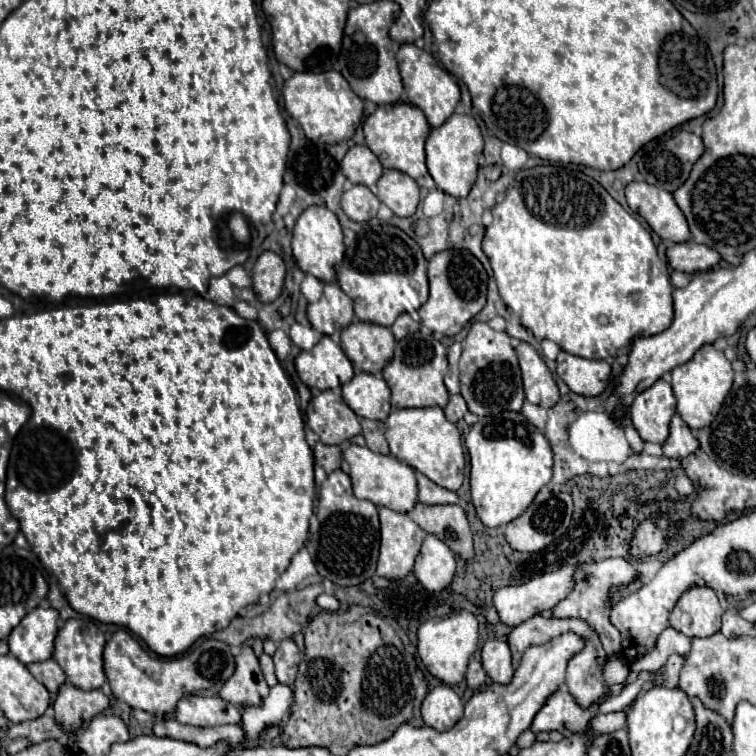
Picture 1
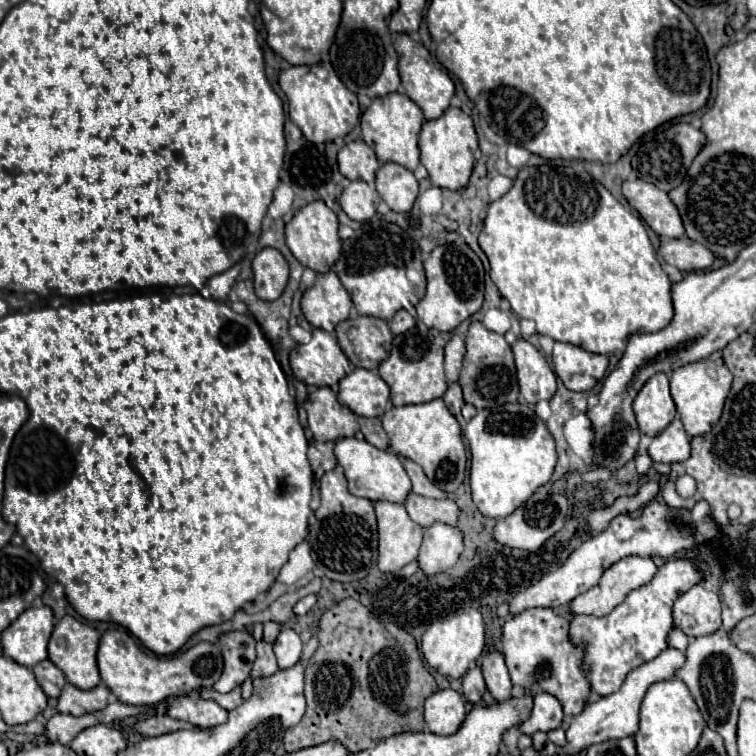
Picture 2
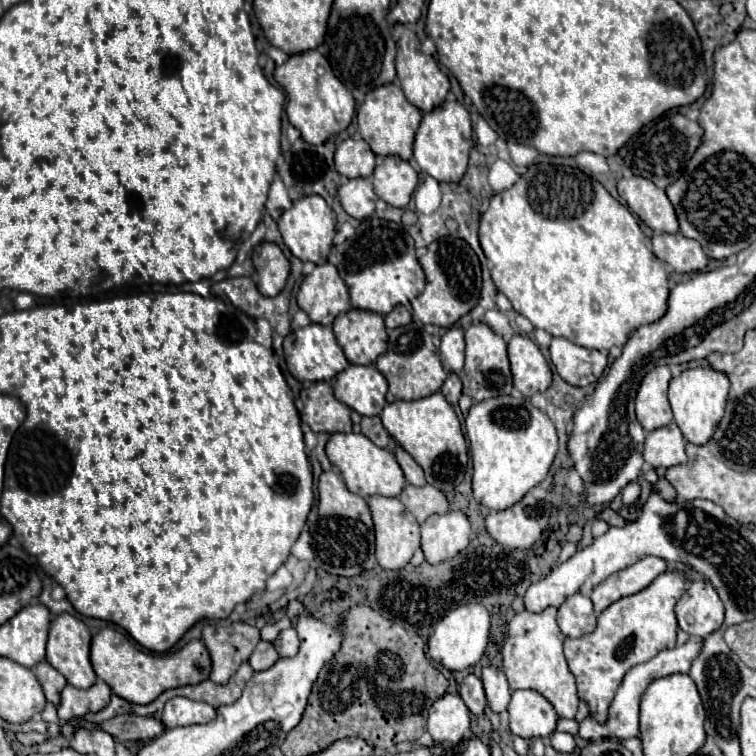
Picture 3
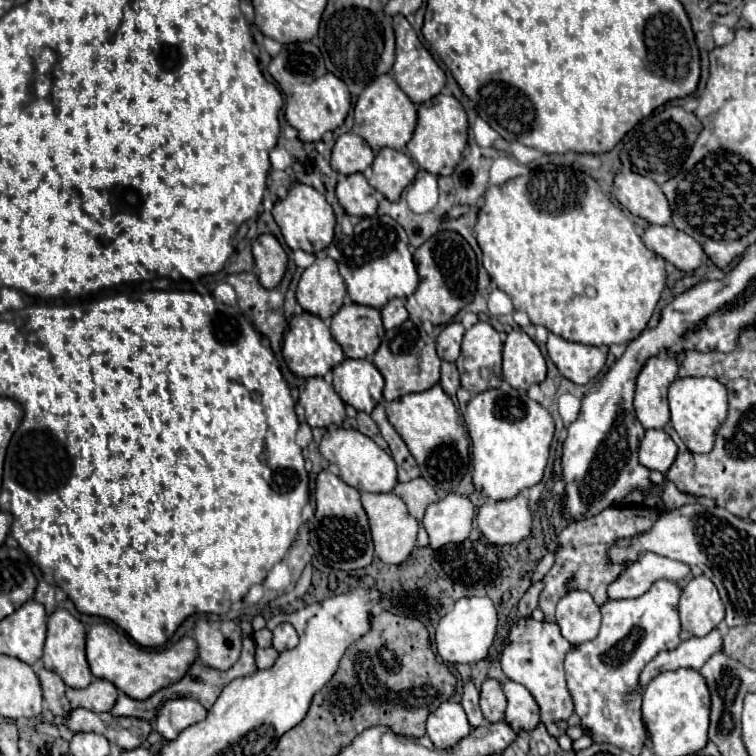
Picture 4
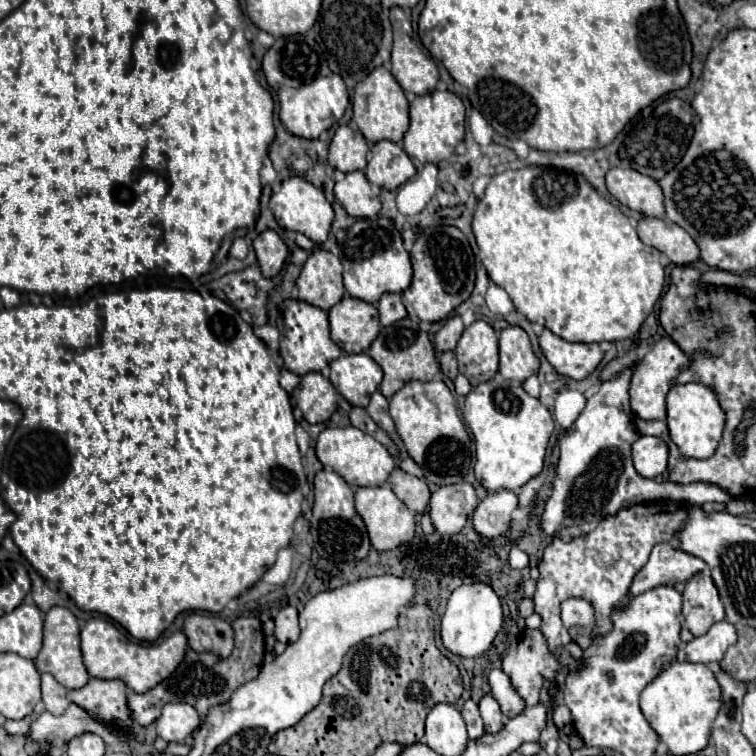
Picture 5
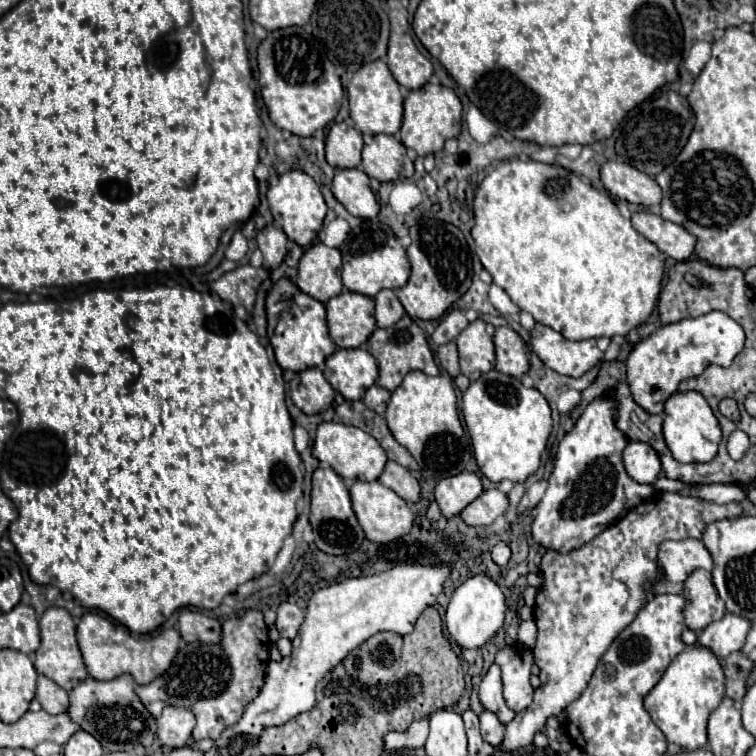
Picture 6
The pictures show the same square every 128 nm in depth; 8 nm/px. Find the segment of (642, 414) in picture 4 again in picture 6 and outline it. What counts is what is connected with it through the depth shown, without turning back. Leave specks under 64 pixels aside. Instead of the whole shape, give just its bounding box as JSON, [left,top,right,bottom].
[626,312,746,414]

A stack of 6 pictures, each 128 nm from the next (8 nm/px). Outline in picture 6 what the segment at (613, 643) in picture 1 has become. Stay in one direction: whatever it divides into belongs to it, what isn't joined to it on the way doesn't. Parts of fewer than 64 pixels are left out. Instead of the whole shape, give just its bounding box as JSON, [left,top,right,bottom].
[658,538,714,582]

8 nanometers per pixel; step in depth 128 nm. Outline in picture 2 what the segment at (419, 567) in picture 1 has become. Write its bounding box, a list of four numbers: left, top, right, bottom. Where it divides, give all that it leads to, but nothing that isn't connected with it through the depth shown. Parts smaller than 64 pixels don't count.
[420,522,464,574]

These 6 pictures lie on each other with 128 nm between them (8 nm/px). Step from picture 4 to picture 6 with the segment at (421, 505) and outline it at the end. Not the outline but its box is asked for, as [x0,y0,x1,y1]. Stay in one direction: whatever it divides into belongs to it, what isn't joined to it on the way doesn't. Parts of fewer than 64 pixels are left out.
[378,460,420,504]

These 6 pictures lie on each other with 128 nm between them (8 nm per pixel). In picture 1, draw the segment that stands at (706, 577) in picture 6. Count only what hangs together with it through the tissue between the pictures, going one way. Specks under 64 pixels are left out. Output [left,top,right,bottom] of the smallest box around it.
[670,588,724,638]

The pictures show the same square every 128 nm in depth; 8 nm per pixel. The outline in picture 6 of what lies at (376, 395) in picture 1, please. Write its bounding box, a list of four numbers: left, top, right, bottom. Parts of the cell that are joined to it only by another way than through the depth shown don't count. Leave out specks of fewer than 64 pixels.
[324,348,376,400]

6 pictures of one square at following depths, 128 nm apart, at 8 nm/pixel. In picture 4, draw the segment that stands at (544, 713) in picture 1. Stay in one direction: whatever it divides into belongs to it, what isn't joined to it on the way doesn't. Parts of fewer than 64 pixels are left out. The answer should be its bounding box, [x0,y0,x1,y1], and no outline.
[502,680,540,732]

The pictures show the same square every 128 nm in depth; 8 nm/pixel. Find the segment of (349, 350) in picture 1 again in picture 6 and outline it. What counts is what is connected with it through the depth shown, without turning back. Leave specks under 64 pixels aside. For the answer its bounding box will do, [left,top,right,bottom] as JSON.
[326,290,376,348]

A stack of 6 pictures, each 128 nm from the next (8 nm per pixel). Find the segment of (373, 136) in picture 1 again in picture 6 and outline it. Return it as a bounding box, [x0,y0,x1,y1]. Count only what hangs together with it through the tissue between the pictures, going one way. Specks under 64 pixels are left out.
[346,60,404,134]

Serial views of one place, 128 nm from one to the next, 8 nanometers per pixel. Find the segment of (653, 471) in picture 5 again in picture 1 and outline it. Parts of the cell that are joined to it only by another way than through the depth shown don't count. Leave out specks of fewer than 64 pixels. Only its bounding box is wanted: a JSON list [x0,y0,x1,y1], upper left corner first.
[662,414,698,458]

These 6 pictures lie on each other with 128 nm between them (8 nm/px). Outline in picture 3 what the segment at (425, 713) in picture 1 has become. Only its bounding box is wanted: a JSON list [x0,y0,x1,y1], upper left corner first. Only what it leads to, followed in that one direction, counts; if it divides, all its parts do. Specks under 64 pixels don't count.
[428,694,470,744]

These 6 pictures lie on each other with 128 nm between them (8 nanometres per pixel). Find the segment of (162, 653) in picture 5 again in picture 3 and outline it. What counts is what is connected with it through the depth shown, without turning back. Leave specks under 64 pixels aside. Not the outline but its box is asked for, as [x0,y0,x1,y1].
[90,628,212,704]

